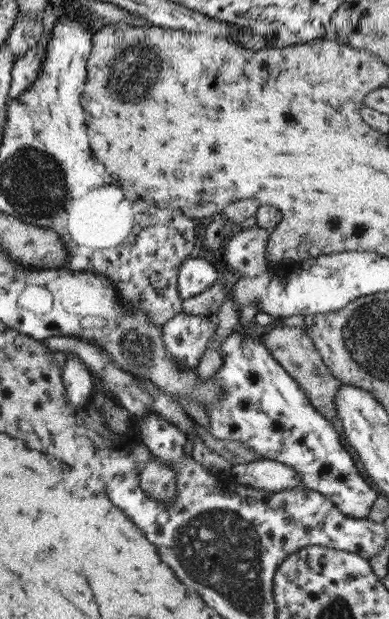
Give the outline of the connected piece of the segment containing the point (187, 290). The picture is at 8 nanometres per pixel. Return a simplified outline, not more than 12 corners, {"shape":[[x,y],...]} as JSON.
{"shape":[[204,257],[185,259],[176,276],[183,301],[215,285]]}

